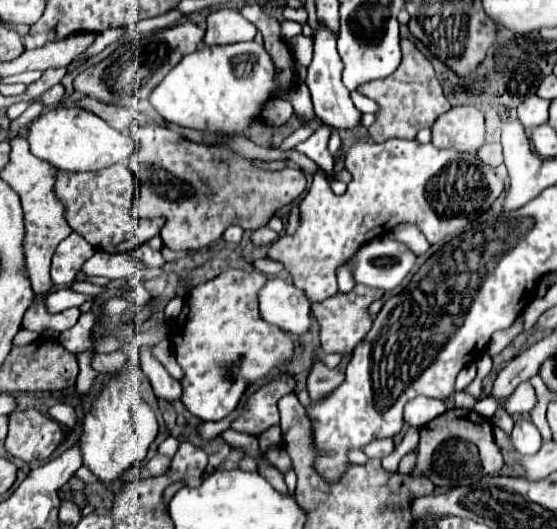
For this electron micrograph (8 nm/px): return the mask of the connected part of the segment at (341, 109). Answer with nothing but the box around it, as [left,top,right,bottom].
[306,26,362,130]

